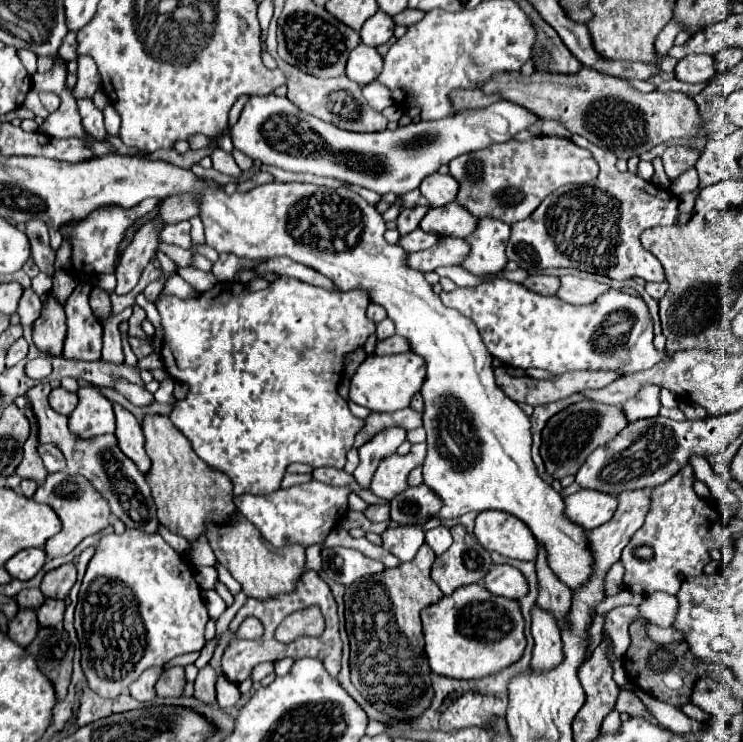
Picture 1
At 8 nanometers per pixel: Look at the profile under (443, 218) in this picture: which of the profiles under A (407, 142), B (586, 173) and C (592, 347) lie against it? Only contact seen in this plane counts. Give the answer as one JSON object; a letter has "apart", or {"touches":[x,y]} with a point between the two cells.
{"A":"apart","B":{"touches":[465,209]},"C":{"touches":[473,229]}}

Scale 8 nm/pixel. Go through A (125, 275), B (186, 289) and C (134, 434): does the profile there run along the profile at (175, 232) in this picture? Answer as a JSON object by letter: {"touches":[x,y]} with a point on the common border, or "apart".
{"A":{"touches":[161,232]},"B":"apart","C":"apart"}

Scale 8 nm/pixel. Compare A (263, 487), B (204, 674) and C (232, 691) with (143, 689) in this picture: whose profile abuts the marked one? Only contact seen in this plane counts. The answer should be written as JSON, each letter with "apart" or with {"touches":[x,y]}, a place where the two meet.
{"A":"apart","B":"apart","C":"apart"}

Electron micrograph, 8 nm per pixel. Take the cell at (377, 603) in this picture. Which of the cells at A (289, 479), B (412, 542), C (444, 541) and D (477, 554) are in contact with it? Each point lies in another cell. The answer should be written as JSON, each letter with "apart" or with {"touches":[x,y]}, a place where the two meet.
{"A":"apart","B":{"touches":[414,556]},"C":{"touches":[431,548]},"D":{"touches":[433,580]}}

